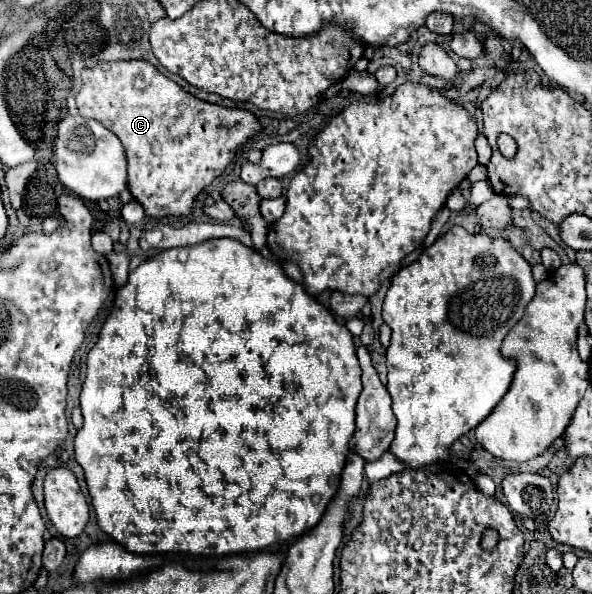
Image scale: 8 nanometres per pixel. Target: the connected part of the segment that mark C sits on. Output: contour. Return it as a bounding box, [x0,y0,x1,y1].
[77,60,261,218]

